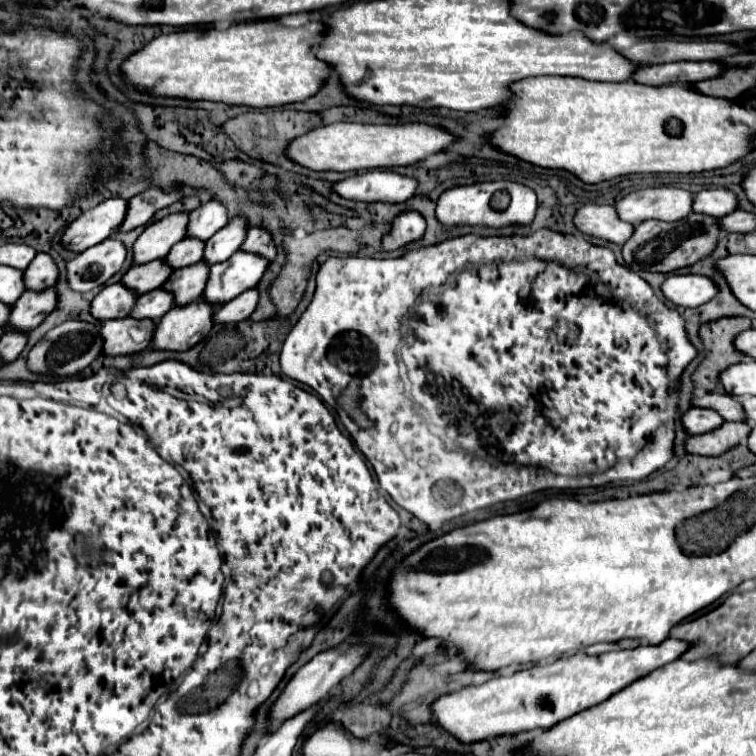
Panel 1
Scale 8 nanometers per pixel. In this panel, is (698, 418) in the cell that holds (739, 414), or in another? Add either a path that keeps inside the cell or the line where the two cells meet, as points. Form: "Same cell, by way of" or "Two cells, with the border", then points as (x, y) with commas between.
Two cells, with the border (693, 406), (707, 409), (715, 409), (715, 411), (718, 411), (721, 414), (721, 417), (723, 417), (723, 419), (725, 419), (726, 422)

